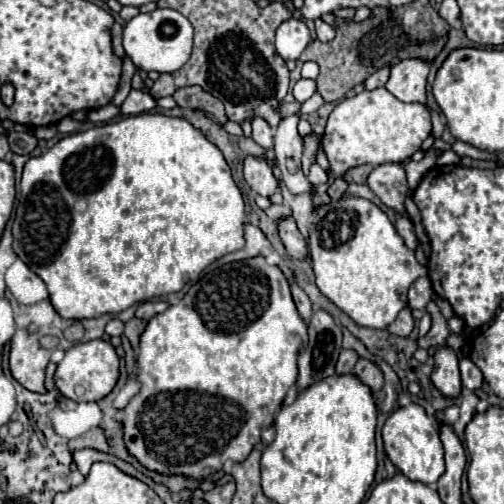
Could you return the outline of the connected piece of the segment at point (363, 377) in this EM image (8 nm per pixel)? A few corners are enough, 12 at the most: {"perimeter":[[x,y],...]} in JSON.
{"perimeter":[[359,358],[355,374],[373,394],[383,386],[383,374],[373,362]]}

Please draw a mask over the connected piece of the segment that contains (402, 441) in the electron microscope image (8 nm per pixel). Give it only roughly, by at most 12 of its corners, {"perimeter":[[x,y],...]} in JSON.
{"perimeter":[[417,404],[383,426],[389,460],[409,480],[445,472],[435,424]]}

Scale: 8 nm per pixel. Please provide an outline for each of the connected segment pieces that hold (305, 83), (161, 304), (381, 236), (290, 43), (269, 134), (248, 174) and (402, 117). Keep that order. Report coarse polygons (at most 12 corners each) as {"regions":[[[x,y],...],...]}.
{"regions":[[[299,80],[293,96],[299,104],[315,94],[315,80]],[[165,300],[139,304],[135,316],[149,320],[171,304]],[[365,198],[317,210],[317,288],[387,328],[427,268]],[[303,20],[277,28],[275,48],[283,60],[297,60],[311,34]],[[261,118],[253,122],[253,140],[273,148],[273,130]],[[247,156],[243,174],[261,196],[277,190],[277,180],[263,158]],[[385,88],[345,98],[321,144],[333,174],[405,162],[431,136],[427,106]]]}

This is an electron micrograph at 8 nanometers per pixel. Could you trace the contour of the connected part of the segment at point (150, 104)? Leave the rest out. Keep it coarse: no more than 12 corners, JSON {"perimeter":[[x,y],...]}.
{"perimeter":[[131,90],[121,104],[123,116],[157,108],[155,98],[143,90]]}

